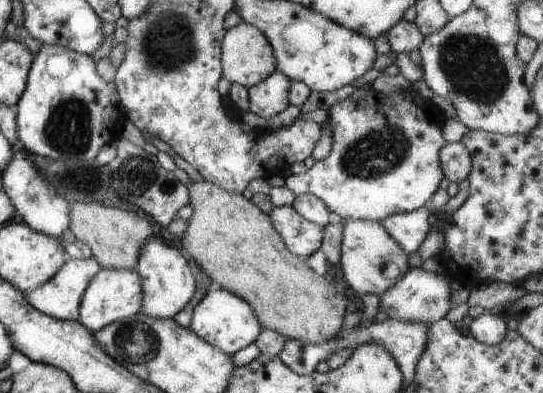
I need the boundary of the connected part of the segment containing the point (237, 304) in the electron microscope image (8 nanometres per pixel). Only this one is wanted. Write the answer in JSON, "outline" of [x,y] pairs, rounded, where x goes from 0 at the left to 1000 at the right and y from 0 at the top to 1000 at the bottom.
{"outline":[[[400,728],[379,746],[376,758],[361,774],[348,835],[379,875],[387,875],[396,891],[405,891],[422,906],[431,906],[449,885],[466,883],[484,840],[464,784],[442,753]]]}

